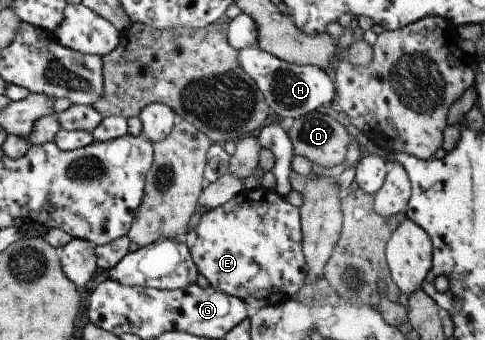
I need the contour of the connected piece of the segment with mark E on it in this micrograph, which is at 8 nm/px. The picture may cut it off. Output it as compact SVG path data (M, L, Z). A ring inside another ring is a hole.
M263 187L241 192L230 201L201 215L195 229L186 233L185 242L189 247L193 262L199 273L209 281L209 285L225 294L239 297L246 302L251 312L273 306L286 299L296 297L305 285L305 255L299 207L293 206L276 190Z

